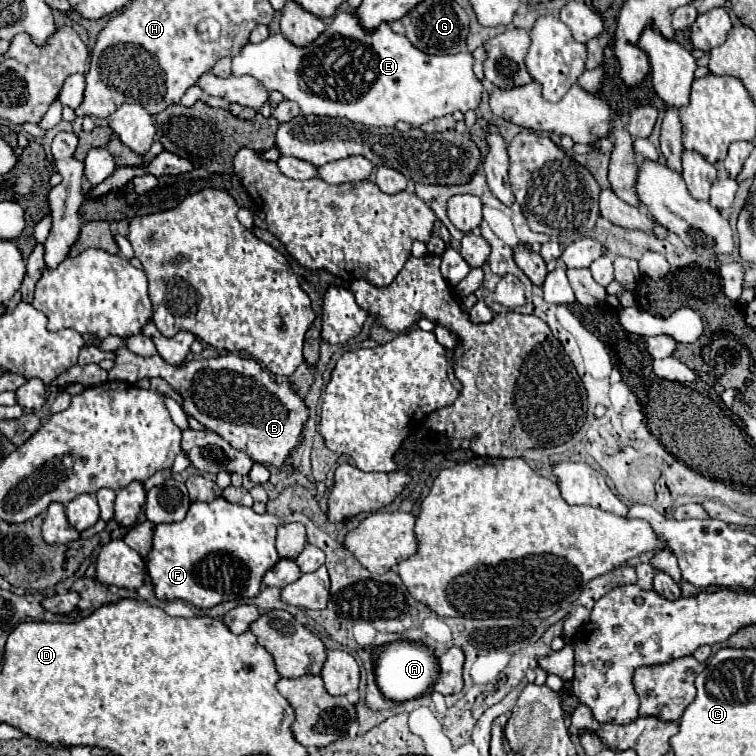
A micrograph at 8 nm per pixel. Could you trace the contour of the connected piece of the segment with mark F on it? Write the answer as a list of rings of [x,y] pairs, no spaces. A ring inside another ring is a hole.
[[[217,497],[211,503],[191,503],[187,517],[181,523],[161,523],[153,531],[153,549],[147,557],[147,569],[153,581],[153,591],[161,601],[183,599],[195,607],[209,609],[225,601],[249,599],[259,593],[261,579],[267,569],[271,569],[277,561],[275,549],[275,533],[279,527],[279,519],[271,513],[257,515],[251,507],[233,505],[223,497]]]

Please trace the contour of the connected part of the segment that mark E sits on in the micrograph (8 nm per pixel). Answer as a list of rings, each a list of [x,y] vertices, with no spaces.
[[[343,11],[333,17],[333,23],[309,45],[297,47],[281,33],[269,35],[261,43],[247,43],[239,55],[233,57],[233,75],[251,75],[265,91],[281,91],[285,99],[295,101],[303,115],[345,117],[353,123],[367,127],[385,127],[405,121],[411,127],[421,127],[437,117],[451,115],[453,111],[475,109],[481,101],[483,85],[473,75],[473,55],[427,55],[419,51],[405,35],[395,33],[389,23],[381,23],[371,33],[359,25],[355,11]]]

